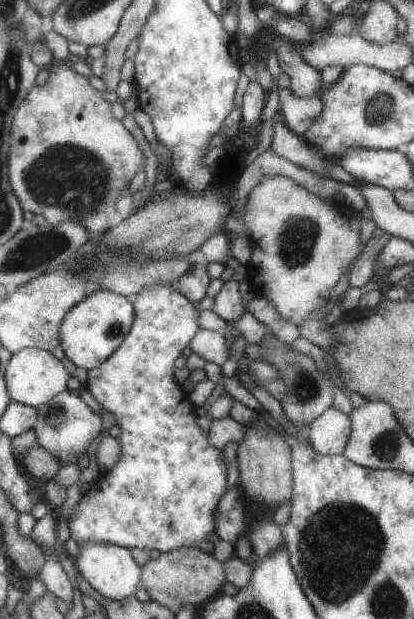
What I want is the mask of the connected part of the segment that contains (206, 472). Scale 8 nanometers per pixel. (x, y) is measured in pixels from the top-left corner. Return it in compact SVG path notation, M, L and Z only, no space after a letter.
M160 282L146 286L134 300L137 318L129 338L104 365L88 373L87 382L95 399L114 414L122 428L122 434L117 438L122 445L122 457L111 471L96 480L92 490L83 496L67 519L72 534L71 548L88 542L112 542L129 548L159 549L162 553L180 550L182 546L196 547L196 541L207 539L215 531L216 507L226 491L222 449L206 443L206 435L196 425L189 394L184 393L185 386L178 385L174 377L182 349L200 329L200 309L180 289Z

